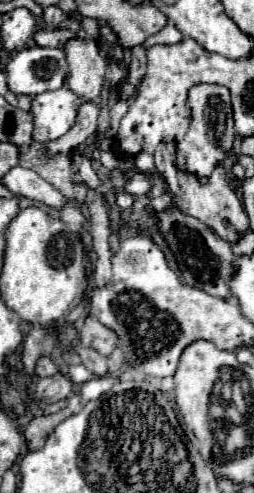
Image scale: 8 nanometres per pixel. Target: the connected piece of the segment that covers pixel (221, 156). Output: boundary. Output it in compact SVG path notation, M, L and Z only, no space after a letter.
M201 85L189 91L189 107L191 107L191 127L177 143L177 159L175 167L197 175L203 183L209 181L215 165L223 163L233 151L233 111L231 111L231 95L225 87L217 85Z

